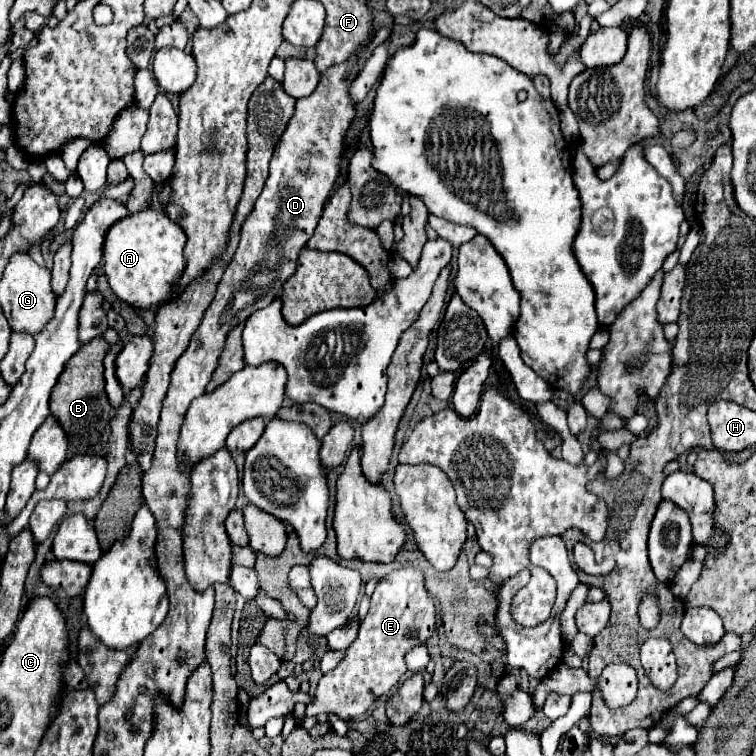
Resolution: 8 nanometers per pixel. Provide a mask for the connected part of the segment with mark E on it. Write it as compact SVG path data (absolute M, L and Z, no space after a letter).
M413 567L391 571L377 583L369 613L357 639L347 649L343 661L325 673L315 691L315 701L307 705L305 715L335 713L341 719L359 719L381 695L387 695L407 673L405 653L425 643L435 631L435 601L429 597L421 571Z

